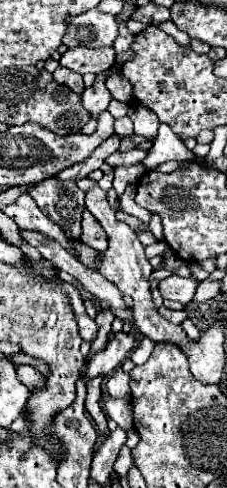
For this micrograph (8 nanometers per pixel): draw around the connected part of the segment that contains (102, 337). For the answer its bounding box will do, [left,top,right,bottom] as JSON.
[90,310,114,353]

